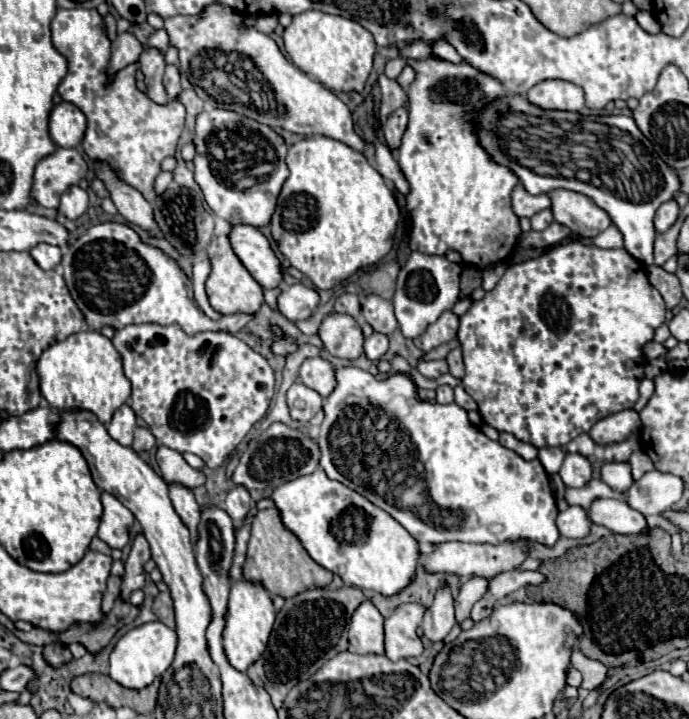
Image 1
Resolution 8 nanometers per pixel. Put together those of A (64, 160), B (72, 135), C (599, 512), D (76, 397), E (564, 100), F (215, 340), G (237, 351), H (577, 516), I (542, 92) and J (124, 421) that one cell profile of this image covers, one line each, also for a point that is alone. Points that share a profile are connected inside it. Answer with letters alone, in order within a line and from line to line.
A
B
C
D
E I
F G
H
J

